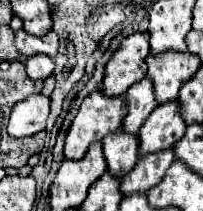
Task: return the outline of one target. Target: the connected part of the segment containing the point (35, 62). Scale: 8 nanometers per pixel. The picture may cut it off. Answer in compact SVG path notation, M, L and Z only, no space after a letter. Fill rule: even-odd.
M36 54L26 60L26 72L32 80L44 80L54 72L54 60L46 54Z

